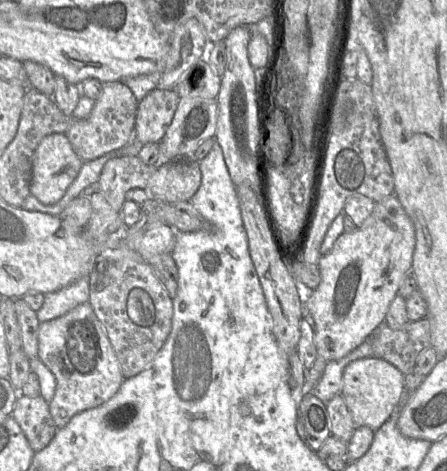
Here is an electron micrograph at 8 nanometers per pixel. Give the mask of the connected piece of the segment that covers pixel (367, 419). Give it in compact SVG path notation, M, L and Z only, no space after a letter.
M381 358L358 359L344 369L341 395L352 415L355 428L368 426L374 431L379 429L402 404L405 394L404 374Z

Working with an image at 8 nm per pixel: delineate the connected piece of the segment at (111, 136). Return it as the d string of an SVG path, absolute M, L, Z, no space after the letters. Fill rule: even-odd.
M124 81L103 84L103 91L85 119L71 117L66 136L83 162L93 161L109 152L118 151L134 139L134 126L138 101Z

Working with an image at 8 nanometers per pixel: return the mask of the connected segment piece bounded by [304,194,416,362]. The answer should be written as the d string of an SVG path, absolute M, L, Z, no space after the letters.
M392 194L375 203L366 222L354 232L344 232L336 240L330 253L319 261L321 282L319 286L305 294L304 310L314 329L314 341L319 357L327 362L339 360L371 337L385 322L386 314L404 275L411 270L415 250L415 228L398 198Z

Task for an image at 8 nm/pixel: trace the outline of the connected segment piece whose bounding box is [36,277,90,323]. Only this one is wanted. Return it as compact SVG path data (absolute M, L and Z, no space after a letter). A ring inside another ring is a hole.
M83 277L54 292L44 294L41 308L36 312L40 323L53 320L76 306L86 303L90 295L89 277Z

